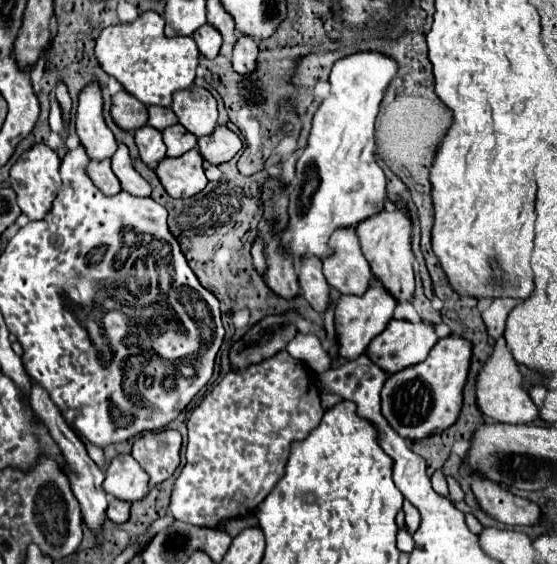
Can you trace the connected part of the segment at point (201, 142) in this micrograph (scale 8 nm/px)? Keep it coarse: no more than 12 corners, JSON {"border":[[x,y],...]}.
{"border":[[226,126],[198,138],[198,150],[210,164],[228,162],[240,138]]}

